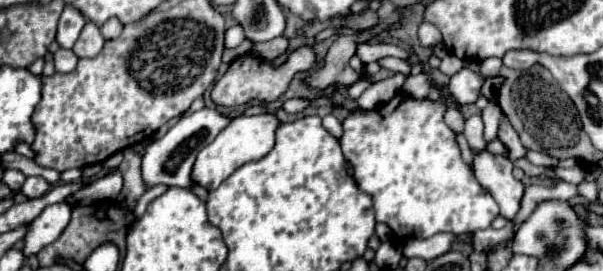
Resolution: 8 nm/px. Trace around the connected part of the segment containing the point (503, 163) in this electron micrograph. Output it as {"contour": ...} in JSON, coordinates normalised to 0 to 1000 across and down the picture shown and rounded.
{"contour":[[[808,554],[788,568],[784,598],[788,657],[818,716],[831,768],[831,797],[837,812],[851,812],[857,797],[857,768],[864,753],[864,723],[871,686],[864,664],[854,664],[847,627],[847,590],[837,576],[818,576]]]}

